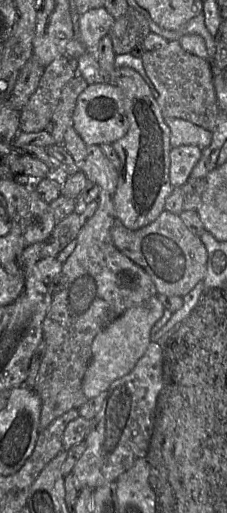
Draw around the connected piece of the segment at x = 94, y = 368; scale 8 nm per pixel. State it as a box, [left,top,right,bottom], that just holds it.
[82,296,165,399]

